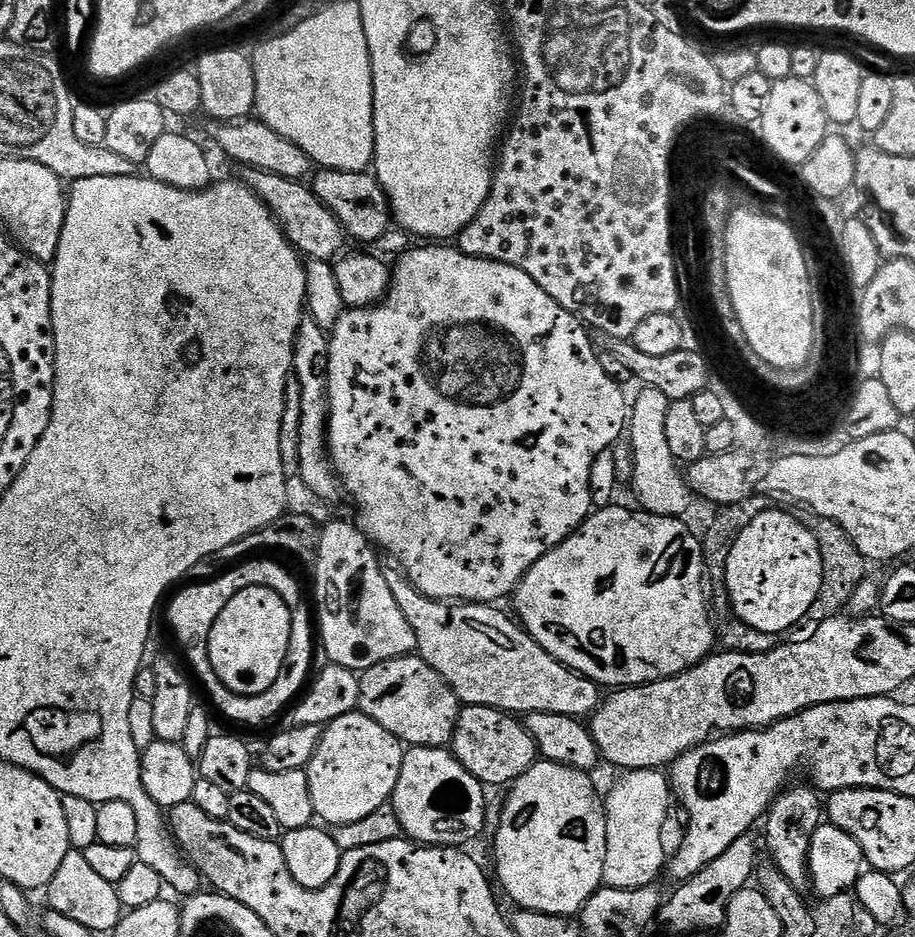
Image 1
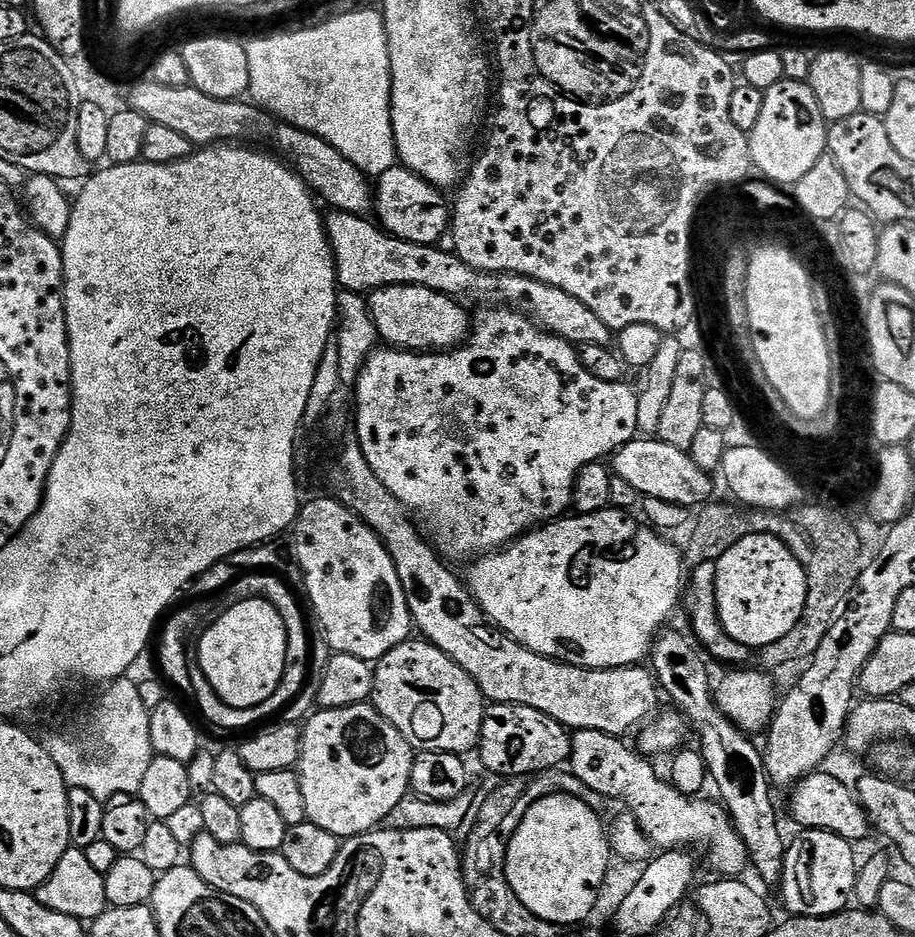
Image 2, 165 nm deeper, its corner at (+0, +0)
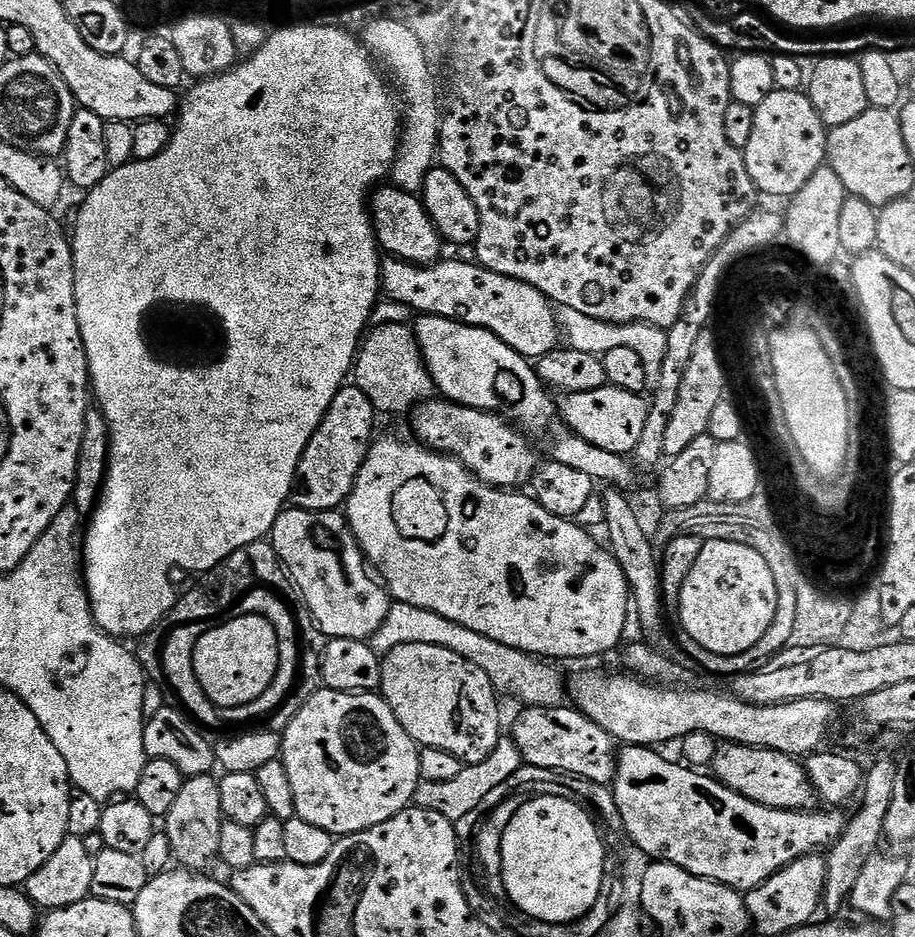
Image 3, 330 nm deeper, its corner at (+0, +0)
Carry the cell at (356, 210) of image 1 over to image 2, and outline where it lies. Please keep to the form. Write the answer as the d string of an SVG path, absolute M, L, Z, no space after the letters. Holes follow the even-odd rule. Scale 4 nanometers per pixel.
M397 166L386 170L386 174L375 181L374 216L383 231L397 236L399 240L436 246L450 232L450 204L444 201L444 196L441 189L435 188L409 168Z

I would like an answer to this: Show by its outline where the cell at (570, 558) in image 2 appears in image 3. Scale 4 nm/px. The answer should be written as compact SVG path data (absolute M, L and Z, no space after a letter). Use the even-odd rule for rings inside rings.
M396 436L373 439L353 488L346 496L348 524L364 552L364 559L378 573L379 579L388 589L389 597L398 604L418 606L422 610L442 614L442 618L450 618L450 622L466 626L466 630L494 638L494 642L502 642L502 646L531 652L537 658L551 658L553 661L584 660L587 656L600 656L611 648L619 649L624 640L623 628L626 626L630 593L628 579L622 574L622 566L618 566L611 551L603 543L600 545L591 536L593 533L589 529L580 527L572 520L550 514L550 510L543 508L531 495L523 496L520 490L505 490L495 488L492 484L483 484L457 457L421 446L415 439L412 440L399 440Z

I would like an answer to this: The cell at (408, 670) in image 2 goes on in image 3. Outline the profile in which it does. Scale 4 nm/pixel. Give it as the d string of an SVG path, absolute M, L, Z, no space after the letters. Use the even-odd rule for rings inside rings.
M407 644L388 652L382 660L382 682L378 692L390 710L394 710L394 718L402 722L402 730L406 730L406 734L410 734L410 738L420 748L446 750L446 754L454 754L461 765L467 766L486 762L500 744L501 701L496 687L490 678L486 678L484 671L474 666L474 662L462 658L462 654L454 654L454 650L446 650L446 646Z

